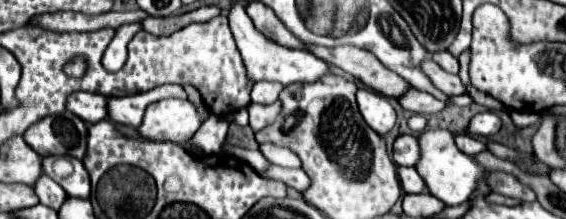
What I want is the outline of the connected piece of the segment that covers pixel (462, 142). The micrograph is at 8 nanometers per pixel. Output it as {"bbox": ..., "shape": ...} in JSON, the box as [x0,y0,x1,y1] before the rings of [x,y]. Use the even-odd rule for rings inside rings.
{"bbox":[455,133,487,155],"shape":[[[469,133],[457,135],[457,137],[455,137],[455,143],[457,143],[457,147],[459,147],[463,153],[467,153],[467,155],[477,155],[477,153],[481,153],[481,151],[487,149],[487,143],[485,143],[485,141],[481,141],[481,139],[477,139],[477,137],[469,135]]]}

